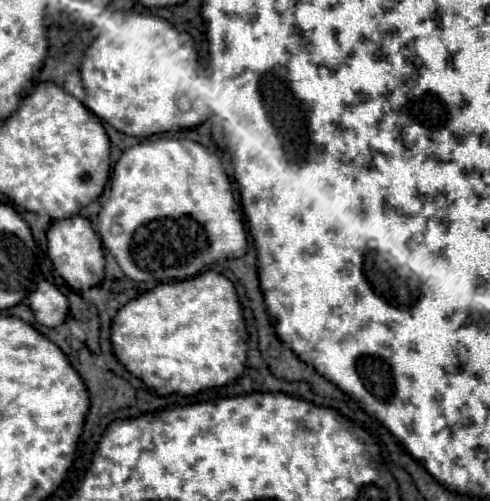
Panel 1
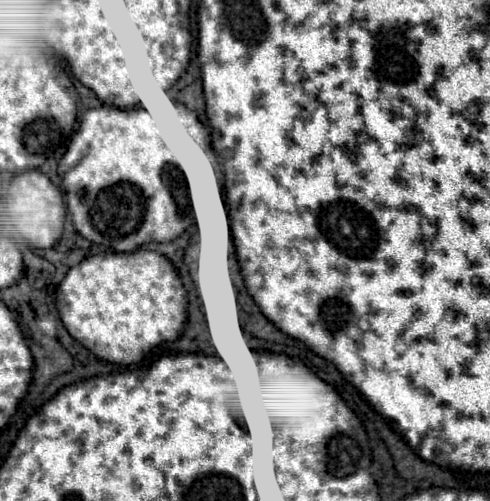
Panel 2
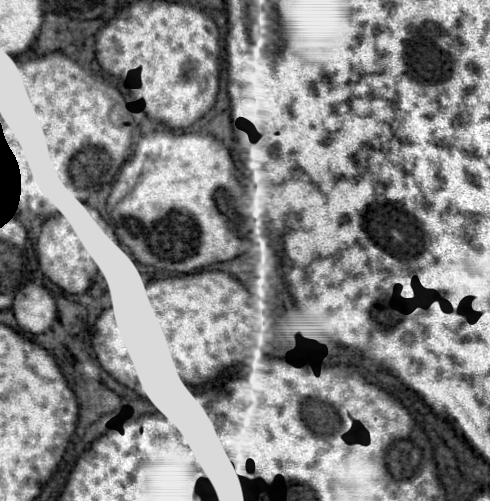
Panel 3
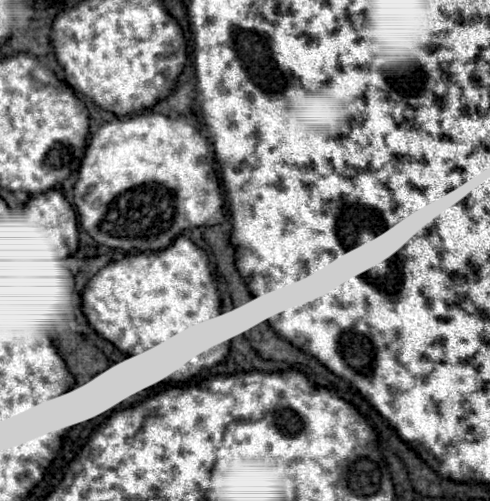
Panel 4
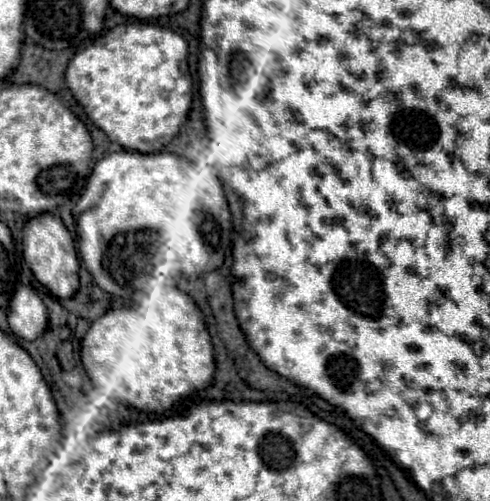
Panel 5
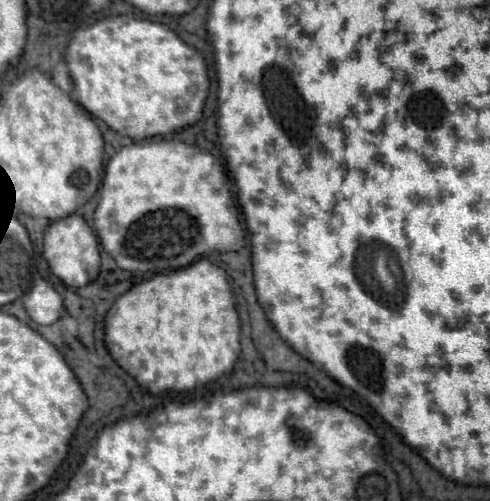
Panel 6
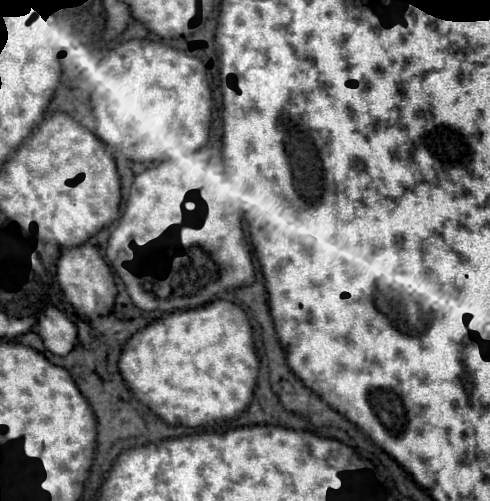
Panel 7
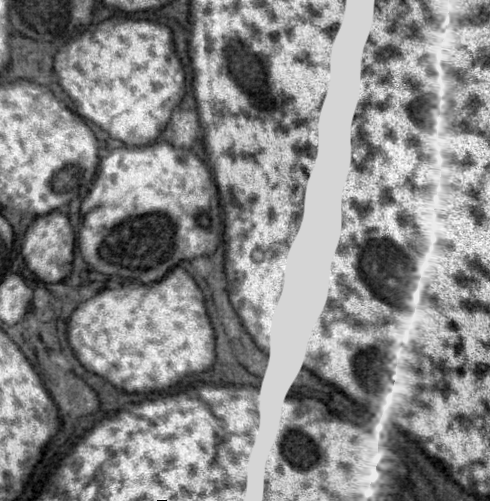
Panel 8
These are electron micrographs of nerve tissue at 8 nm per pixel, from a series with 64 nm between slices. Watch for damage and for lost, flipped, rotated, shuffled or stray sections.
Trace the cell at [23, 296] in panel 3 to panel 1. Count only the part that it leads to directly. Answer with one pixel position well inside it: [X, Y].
[51, 309]

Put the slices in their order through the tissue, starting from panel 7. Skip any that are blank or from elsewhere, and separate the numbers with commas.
7, 1, 6, 4, 8, 5, 2, 3

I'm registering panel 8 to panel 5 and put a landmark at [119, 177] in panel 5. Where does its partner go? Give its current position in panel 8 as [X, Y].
[122, 171]

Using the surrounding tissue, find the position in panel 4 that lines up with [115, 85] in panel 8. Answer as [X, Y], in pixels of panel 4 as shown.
[110, 55]

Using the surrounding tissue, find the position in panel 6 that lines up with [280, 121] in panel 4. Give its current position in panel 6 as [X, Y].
[303, 159]

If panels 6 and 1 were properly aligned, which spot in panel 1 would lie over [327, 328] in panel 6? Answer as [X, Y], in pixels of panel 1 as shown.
[333, 335]

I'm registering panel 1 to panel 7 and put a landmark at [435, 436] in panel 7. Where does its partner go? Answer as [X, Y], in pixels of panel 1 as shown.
[428, 406]

